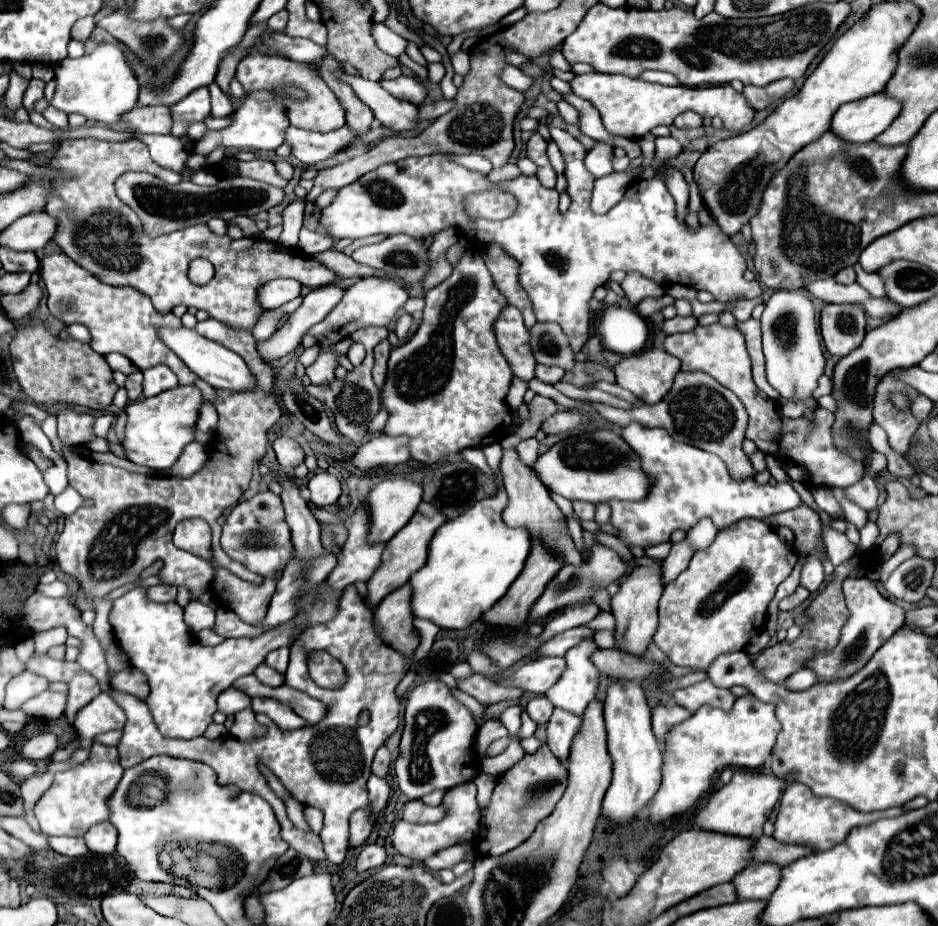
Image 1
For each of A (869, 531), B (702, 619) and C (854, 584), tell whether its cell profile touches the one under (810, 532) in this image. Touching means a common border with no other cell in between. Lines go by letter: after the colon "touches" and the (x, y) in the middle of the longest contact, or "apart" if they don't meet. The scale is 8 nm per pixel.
A: apart
B: touches (770, 524)
C: apart

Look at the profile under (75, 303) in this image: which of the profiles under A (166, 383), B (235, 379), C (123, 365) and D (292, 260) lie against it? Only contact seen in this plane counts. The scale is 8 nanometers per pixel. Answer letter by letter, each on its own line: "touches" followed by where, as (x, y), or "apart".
A: touches (167, 367)
B: touches (174, 351)
C: touches (125, 357)
D: touches (114, 285)

